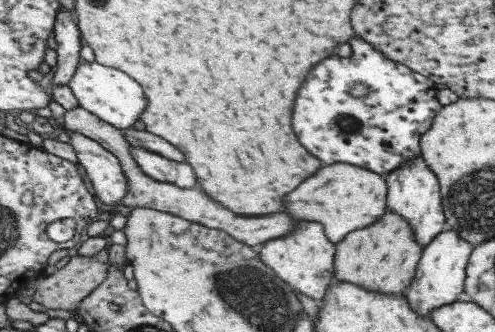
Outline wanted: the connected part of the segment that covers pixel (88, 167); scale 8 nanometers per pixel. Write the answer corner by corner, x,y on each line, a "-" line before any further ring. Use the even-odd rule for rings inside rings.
64,118
55,121
61,130
70,131
70,144
74,146
79,162
90,177
95,192
111,211
126,211
122,205
124,198
130,194
128,176
122,165
122,159
109,147
89,135
69,130

